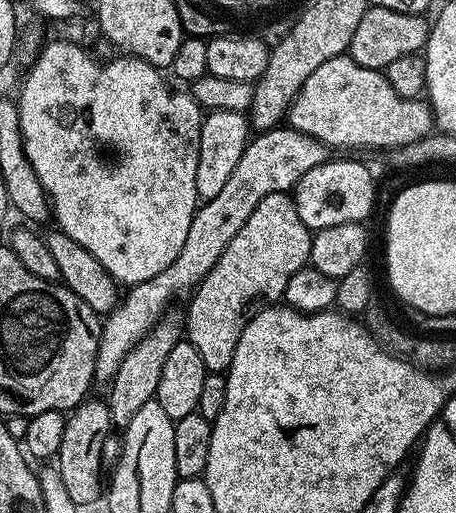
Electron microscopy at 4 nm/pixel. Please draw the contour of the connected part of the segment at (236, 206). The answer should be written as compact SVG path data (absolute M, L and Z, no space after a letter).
M279 126L263 131L256 140L251 139L242 152L240 162L236 162L236 170L232 170L232 178L228 178L224 190L216 194L216 198L205 201L195 211L192 226L188 226L188 238L184 238L184 246L180 254L156 278L143 284L133 285L129 289L130 297L105 319L102 326L102 337L98 343L95 381L110 382L117 374L121 360L138 341L140 336L154 326L156 319L163 315L162 306L181 288L193 289L201 284L202 279L210 273L212 266L220 258L220 254L232 242L232 238L240 230L240 226L250 217L252 210L268 194L290 192L302 173L302 156L314 156L318 148L310 148L310 137L306 139L306 152L298 152L294 156L294 144L302 144L302 132L295 132L289 126Z

